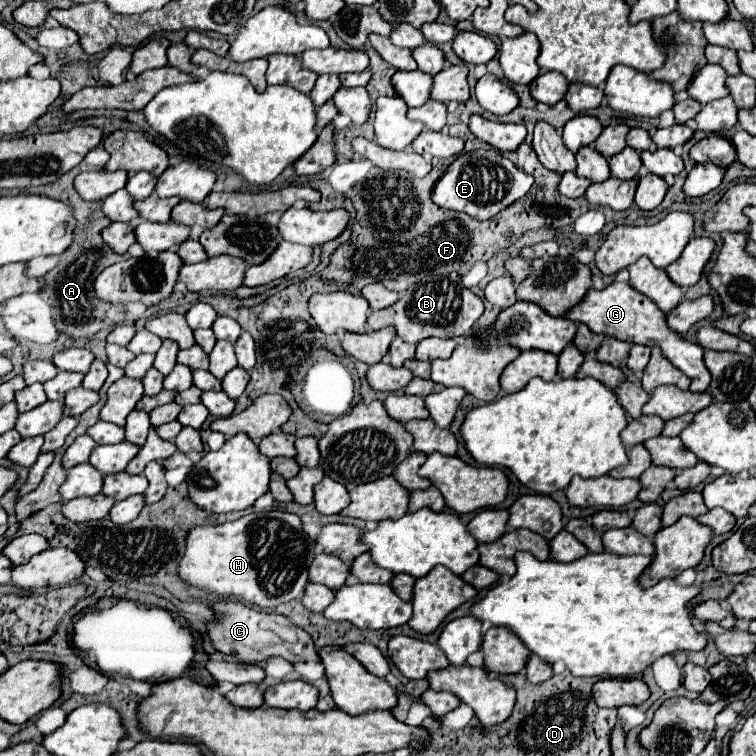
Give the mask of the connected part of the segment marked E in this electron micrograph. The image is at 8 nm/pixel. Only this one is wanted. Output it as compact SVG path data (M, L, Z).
M473 150L461 152L457 160L447 168L443 178L433 188L433 202L441 208L465 212L473 218L487 220L523 198L531 188L533 176L525 174L511 160L501 156L497 150Z

